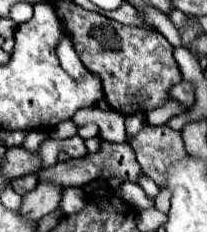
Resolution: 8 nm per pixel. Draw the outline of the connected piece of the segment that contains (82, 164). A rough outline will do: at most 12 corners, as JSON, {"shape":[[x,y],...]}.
{"shape":[[128,142],[38,172],[64,188],[92,180],[138,182],[142,168]]}

